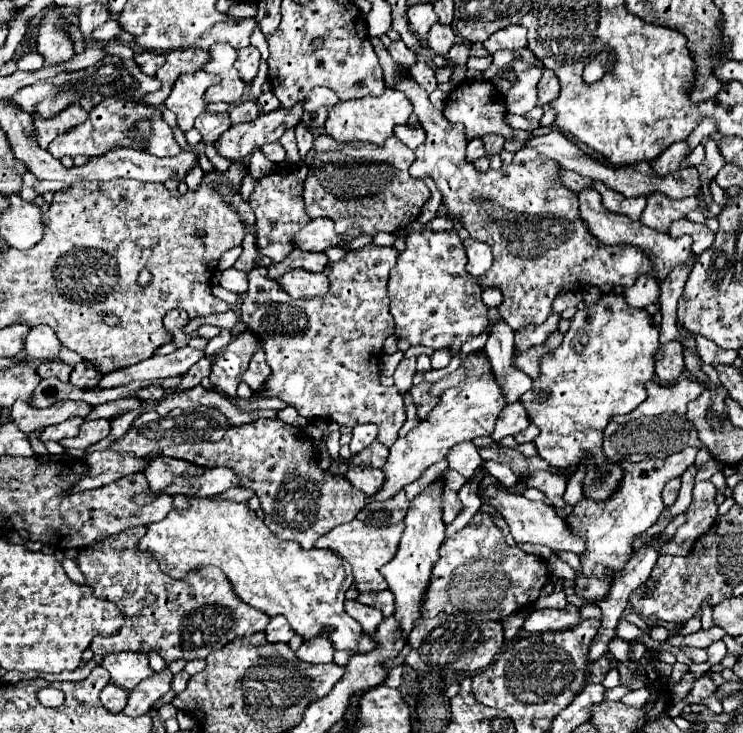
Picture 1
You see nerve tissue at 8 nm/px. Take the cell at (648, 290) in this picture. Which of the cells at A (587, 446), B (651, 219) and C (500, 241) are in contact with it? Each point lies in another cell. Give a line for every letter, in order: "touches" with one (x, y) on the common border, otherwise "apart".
A: touches (630, 305)
B: apart
C: touches (638, 277)

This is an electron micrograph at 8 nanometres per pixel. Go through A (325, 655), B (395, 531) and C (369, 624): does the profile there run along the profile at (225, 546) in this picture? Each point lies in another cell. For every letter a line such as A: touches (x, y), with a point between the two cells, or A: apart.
A: touches (328, 639)
B: touches (346, 561)
C: touches (355, 619)

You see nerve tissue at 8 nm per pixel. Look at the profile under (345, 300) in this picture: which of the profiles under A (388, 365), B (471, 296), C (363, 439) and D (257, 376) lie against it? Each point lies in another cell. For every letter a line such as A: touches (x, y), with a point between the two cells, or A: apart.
A: touches (379, 364)
B: touches (388, 296)
C: touches (369, 423)
D: touches (268, 365)

